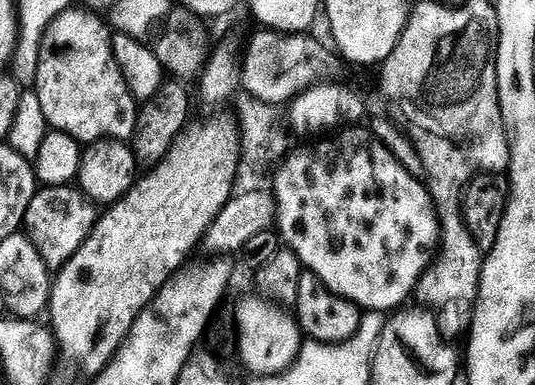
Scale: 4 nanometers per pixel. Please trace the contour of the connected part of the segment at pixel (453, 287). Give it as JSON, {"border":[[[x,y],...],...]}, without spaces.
{"border":[[[436,206],[436,212],[440,215],[440,230],[442,233],[442,251],[429,267],[424,277],[420,279],[420,285],[416,287],[415,297],[421,298],[421,303],[426,304],[436,316],[436,323],[444,341],[452,344],[455,338],[460,338],[472,329],[472,318],[476,314],[476,301],[480,295],[480,267],[482,265],[482,253],[472,238],[465,222],[465,211],[452,210],[452,206]]]}

